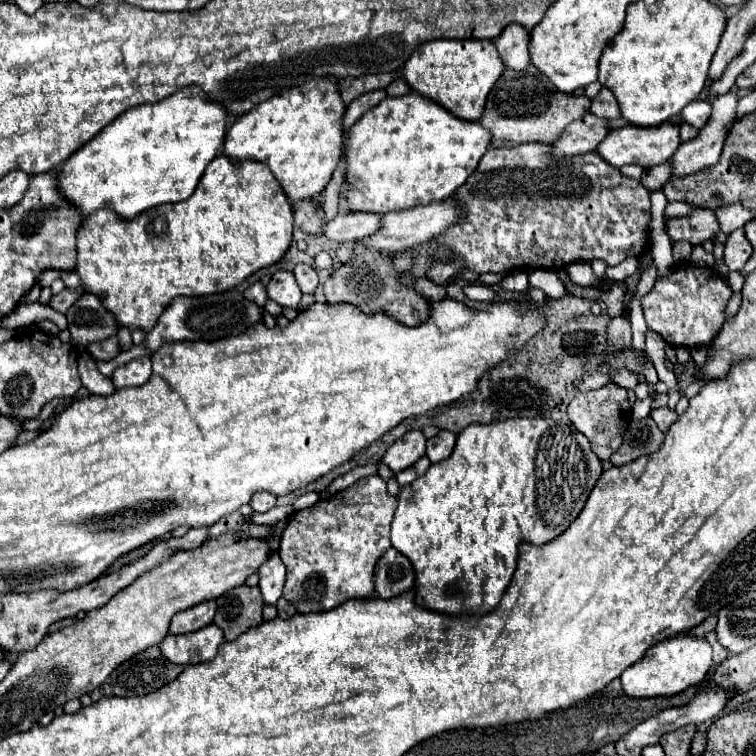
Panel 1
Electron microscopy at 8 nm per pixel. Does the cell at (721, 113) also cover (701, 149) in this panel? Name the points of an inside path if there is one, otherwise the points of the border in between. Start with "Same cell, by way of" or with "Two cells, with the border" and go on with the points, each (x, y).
Same cell, by way of (713, 133)

